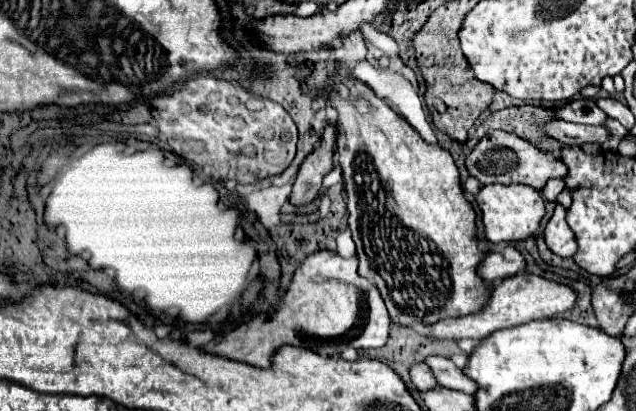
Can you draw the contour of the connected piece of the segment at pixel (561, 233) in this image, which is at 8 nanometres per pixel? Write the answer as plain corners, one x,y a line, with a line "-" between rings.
557,203
553,217
549,219
545,231
545,241
549,249
561,257
571,257
577,251
577,239
573,237
567,221
565,221
565,207

